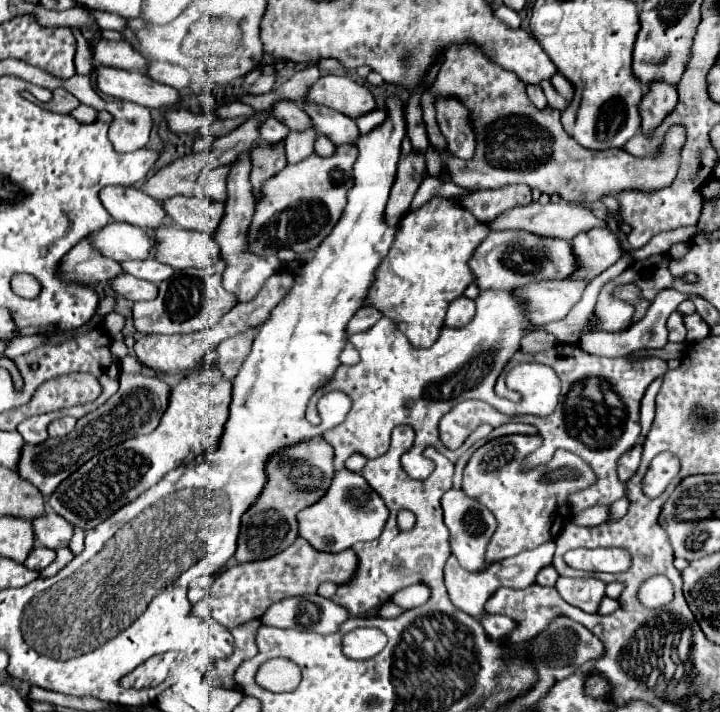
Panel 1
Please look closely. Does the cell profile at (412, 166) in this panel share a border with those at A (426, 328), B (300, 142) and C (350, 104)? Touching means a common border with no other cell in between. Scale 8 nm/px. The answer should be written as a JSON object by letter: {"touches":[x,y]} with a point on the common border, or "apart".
{"A":{"touches":[402,219]},"B":"apart","C":"apart"}

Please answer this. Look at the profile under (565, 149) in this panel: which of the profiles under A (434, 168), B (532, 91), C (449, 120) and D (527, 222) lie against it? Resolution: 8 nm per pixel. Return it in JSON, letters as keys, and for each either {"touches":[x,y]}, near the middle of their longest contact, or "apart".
{"A":{"touches":[441,156]},"B":{"touches":[532,101]},"C":{"touches":[469,124]},"D":{"touches":[574,202]}}

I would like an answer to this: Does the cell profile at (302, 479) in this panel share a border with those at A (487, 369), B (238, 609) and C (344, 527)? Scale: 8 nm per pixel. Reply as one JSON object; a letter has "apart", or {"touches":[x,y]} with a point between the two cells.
{"A":{"touches":[331,448]},"B":{"touches":[267,557]},"C":{"touches":[312,504]}}

